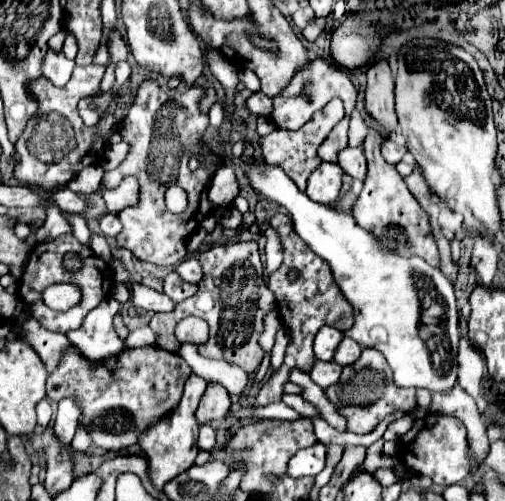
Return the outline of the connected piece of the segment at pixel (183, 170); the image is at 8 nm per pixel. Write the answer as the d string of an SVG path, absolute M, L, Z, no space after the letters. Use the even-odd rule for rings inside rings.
M143 81L137 89L135 101L129 107L129 113L123 117L119 133L129 145L125 161L103 175L107 189L115 189L125 177L133 175L139 181L139 203L127 207L119 213L123 231L117 235L117 243L129 249L137 259L149 261L153 265L177 265L185 257L185 241L199 229L201 221L213 213L213 203L207 197L211 177L221 165L221 159L203 149L203 133L209 125L209 115L201 111L199 103L205 93L203 85L195 87L161 87L157 81ZM189 143L199 147L201 167L191 173L189 163ZM169 185L179 185L187 191L191 199L191 219L179 219L165 209L163 195Z

